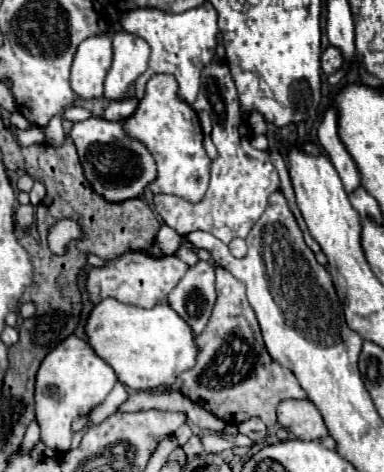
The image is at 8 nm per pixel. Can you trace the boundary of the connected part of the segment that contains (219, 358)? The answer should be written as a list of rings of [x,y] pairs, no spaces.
[[[215,265],[215,289],[215,309],[205,331],[195,339],[197,363],[193,369],[179,375],[183,381],[181,393],[225,423],[239,425],[251,417],[259,417],[267,427],[273,427],[277,423],[277,403],[291,397],[303,399],[305,391],[295,375],[267,353],[257,317],[245,297],[245,285],[227,269]]]

